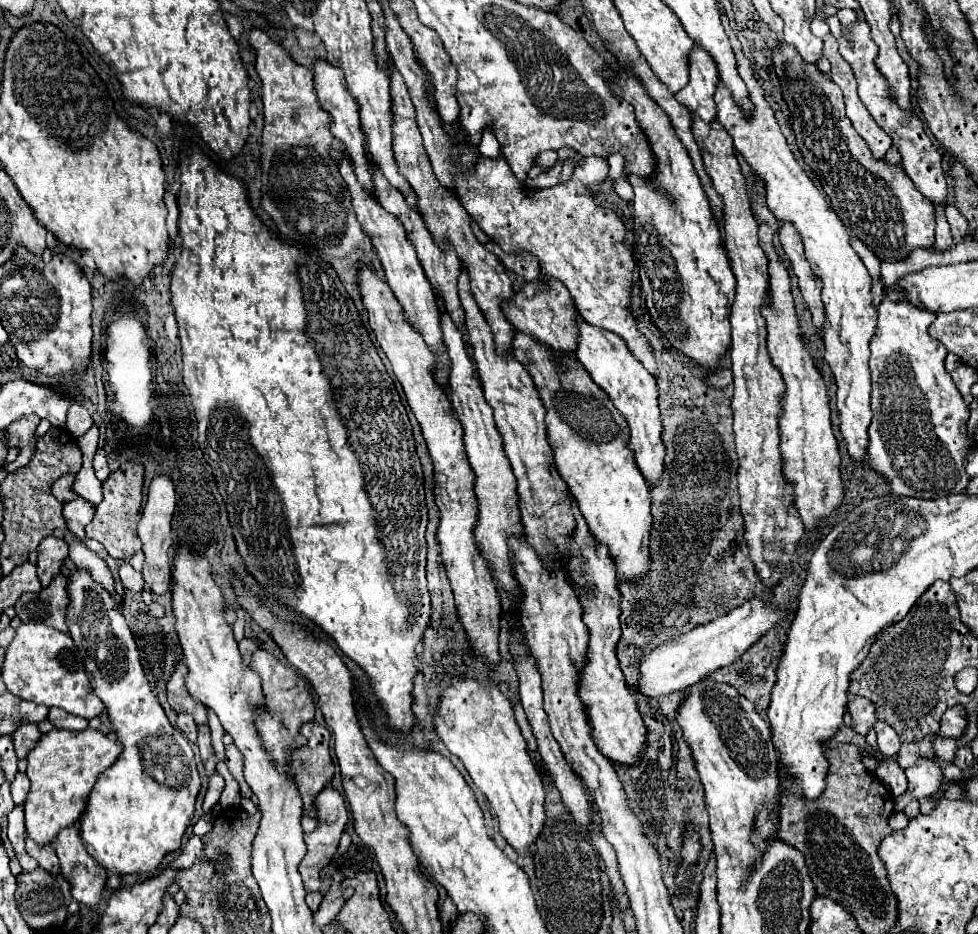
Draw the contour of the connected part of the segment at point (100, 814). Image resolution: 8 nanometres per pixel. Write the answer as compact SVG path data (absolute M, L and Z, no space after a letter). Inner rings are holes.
M77 568L75 572L69 574L67 592L71 598L67 606L67 614L65 614L69 636L75 640L83 656L93 692L105 704L111 726L117 734L117 740L123 746L123 752L117 758L117 762L109 766L97 778L97 784L89 792L87 808L81 816L81 838L85 842L87 852L97 862L105 864L105 868L111 872L117 872L117 874L153 872L161 864L167 852L173 852L181 846L181 838L195 812L195 798L197 798L201 782L199 782L199 772L193 758L193 750L189 742L185 740L185 736L181 736L181 732L177 732L169 724L163 706L151 692L149 680L139 660L135 638L123 614L119 612L113 596L101 584L97 584L91 578L91 574L83 568Z

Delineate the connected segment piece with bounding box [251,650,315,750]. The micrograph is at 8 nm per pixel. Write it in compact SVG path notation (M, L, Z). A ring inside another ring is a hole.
M257 650L253 654L253 662L251 668L261 676L263 680L263 694L265 694L265 702L267 708L279 718L279 722L287 728L289 732L289 740L291 740L291 748L301 748L305 742L295 742L295 738L299 738L299 728L305 722L313 722L315 716L315 704L313 704L313 696L309 692L309 684L297 676L297 672L291 666L281 664L273 654L265 652L265 650Z

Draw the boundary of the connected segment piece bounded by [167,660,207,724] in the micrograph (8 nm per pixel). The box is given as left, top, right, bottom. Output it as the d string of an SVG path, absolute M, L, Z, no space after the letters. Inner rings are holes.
M179 660L177 668L167 684L167 702L171 704L171 708L175 712L191 714L197 724L207 724L207 710L203 708L203 704L197 704L185 688L185 672L187 672L185 662Z

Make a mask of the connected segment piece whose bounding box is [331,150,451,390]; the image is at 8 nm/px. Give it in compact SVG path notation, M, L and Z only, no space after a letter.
M337 150L331 152L331 156L341 164L339 166L339 172L343 176L343 180L347 182L349 186L349 192L351 192L351 202L353 202L353 210L357 214L357 220L361 224L361 228L365 230L365 234L371 238L371 244L373 248L377 250L379 254L379 260L381 260L381 266L385 270L385 276L387 276L387 284L391 286L395 298L399 300L399 304L403 306L403 312L405 312L405 320L409 320L409 324L423 336L423 340L427 342L429 350L433 350L433 354L437 356L437 362L435 362L435 368L433 368L433 378L435 382L447 390L449 388L449 372L451 372L451 360L447 356L447 348L445 348L445 342L443 342L443 332L441 332L441 308L435 300L435 294L431 290L431 284L429 280L425 278L425 272L417 260L417 254L413 252L413 244L409 244L407 236L405 236L405 230L401 228L401 224L397 222L395 216L391 216L389 212L385 212L379 202L375 202L367 192L365 188L357 182L355 178L355 172L349 164L349 160L339 154Z

